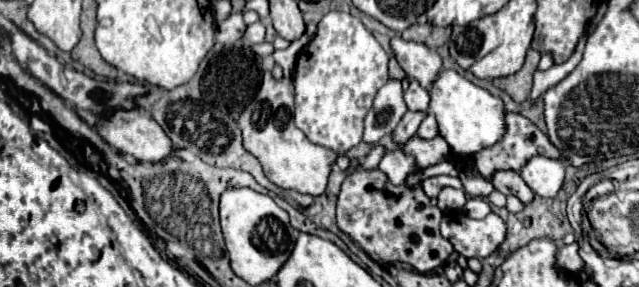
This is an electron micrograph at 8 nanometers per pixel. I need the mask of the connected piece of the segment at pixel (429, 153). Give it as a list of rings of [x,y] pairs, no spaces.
[[[414,136],[404,144],[404,150],[416,158],[416,164],[420,168],[432,166],[432,164],[440,162],[442,158],[450,156],[448,142],[442,136],[436,136],[432,140],[422,140],[422,138]]]

